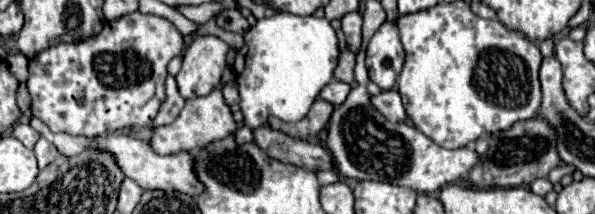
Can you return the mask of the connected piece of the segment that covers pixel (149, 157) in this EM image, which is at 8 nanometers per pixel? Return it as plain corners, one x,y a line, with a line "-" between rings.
31,118
29,122
41,136
49,138
57,150
65,156
75,156
77,152
83,152
85,148
97,148
97,150
109,150
117,156
117,164
121,164
121,170
127,178
133,178
143,190
177,190
177,192
185,192
189,196
199,196
201,192
205,192
205,186
203,182
197,178
195,174
195,160
193,160
193,154
191,152
179,152
179,154
169,154
169,156
161,156
157,154
149,142
145,140
137,140
137,138
131,138
129,134
123,134
123,132
117,132
117,134
109,134
105,138
85,138
85,136
65,136
65,134
51,134
49,128
37,120
37,118

